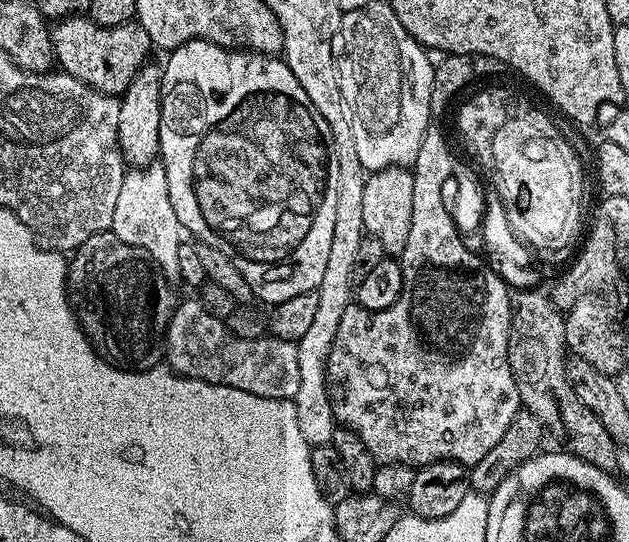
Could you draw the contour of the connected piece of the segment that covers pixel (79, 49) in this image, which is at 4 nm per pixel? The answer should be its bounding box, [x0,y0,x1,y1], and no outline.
[50,16,153,96]

